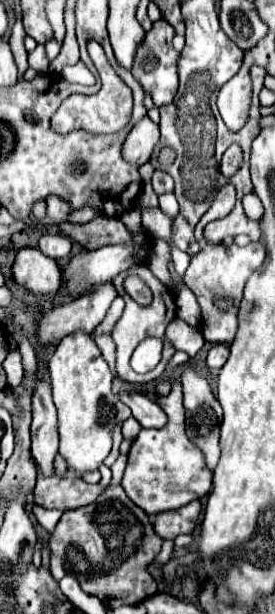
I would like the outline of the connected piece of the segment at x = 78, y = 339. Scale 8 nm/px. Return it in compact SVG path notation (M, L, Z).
M75 331L61 339L55 353L49 357L49 377L53 383L53 403L59 413L59 453L67 465L81 477L85 471L97 469L111 451L111 429L109 419L103 421L103 409L119 409L119 397L111 393L113 375L103 359L97 343L85 331Z

